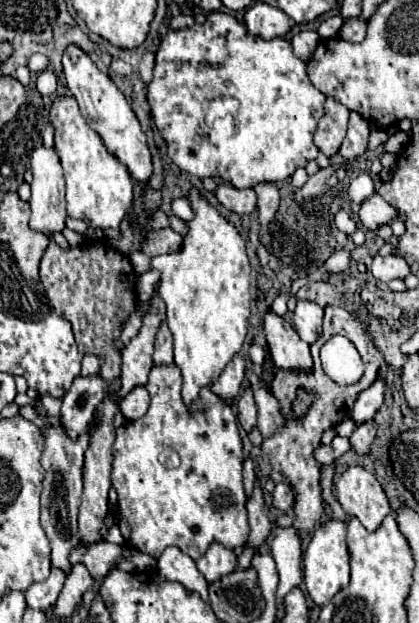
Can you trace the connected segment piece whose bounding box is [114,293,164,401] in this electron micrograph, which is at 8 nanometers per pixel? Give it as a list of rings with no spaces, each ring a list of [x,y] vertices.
[[[156,293],[154,301],[152,301],[152,311],[146,315],[144,325],[142,325],[138,337],[134,337],[134,339],[122,349],[122,375],[120,375],[120,383],[122,383],[122,387],[120,387],[120,391],[114,395],[118,401],[120,401],[130,389],[134,389],[134,387],[138,387],[138,385],[146,385],[146,381],[148,381],[148,373],[150,373],[150,369],[152,369],[152,365],[154,365],[154,363],[152,363],[154,335],[156,335],[156,329],[158,329],[158,325],[160,325],[162,319],[164,319],[164,303],[162,303],[162,299],[160,299],[158,293]]]

